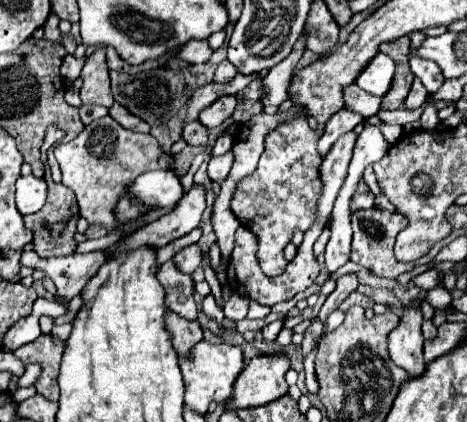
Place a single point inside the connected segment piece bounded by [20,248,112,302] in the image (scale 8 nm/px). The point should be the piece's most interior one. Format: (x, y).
(69, 273)

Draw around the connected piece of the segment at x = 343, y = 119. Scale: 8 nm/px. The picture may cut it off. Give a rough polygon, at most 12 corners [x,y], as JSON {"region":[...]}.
{"region":[[348,108],[328,120],[318,150],[326,156],[342,134],[354,130],[364,116]]}

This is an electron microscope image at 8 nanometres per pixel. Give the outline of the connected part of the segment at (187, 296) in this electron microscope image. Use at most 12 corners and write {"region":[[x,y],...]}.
{"region":[[172,260],[158,268],[168,308],[196,320],[194,280],[176,270]]}

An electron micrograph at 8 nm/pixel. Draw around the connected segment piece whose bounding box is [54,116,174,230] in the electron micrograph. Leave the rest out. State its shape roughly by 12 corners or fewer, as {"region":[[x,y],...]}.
{"region":[[110,116],[54,156],[80,216],[112,210],[138,174],[174,168],[154,136]]}

